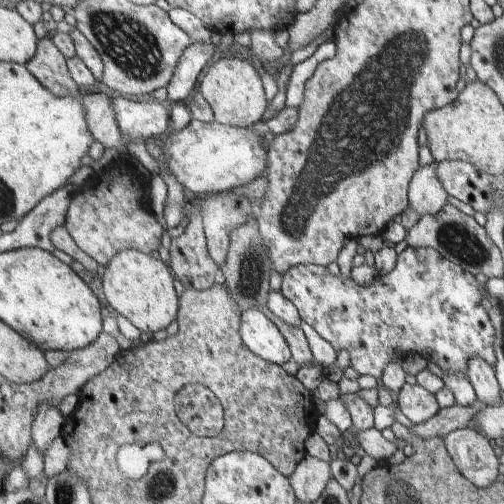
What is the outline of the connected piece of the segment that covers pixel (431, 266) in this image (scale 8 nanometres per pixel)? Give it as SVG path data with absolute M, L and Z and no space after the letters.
M407 245L396 256L393 269L385 276L376 277L372 285L365 287L356 286L353 280L345 280L340 274L333 276L323 265L295 265L283 274L281 291L299 309L302 320L337 352L349 352L350 366L359 375L369 374L379 381L388 362L400 362L411 352L416 352L427 362L435 363L443 374L445 371L464 374L468 358L473 355L484 358L494 366L494 328L488 319L488 313L479 304L481 290L475 282L475 277L432 248Z

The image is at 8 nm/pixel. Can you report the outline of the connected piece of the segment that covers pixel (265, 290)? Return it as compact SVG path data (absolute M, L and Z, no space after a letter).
M256 217L244 224L231 231L228 261L219 273L220 280L228 286L242 314L250 308L260 308L261 305L268 304L272 291L271 280L275 274L274 262L260 233L259 220Z

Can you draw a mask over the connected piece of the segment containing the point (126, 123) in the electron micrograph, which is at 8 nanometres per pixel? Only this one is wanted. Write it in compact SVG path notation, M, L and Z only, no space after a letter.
M116 94L112 96L115 112L123 133L139 136L158 136L162 138L169 132L171 118L161 101L129 100Z

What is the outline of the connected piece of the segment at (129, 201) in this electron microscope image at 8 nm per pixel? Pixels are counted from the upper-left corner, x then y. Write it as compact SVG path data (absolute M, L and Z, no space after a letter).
M119 159L107 171L96 172L91 181L74 193L65 226L79 248L104 267L119 251L137 249L151 254L161 246L165 230L147 208L149 194L144 196L143 188L139 187L143 180L132 175L130 163Z

